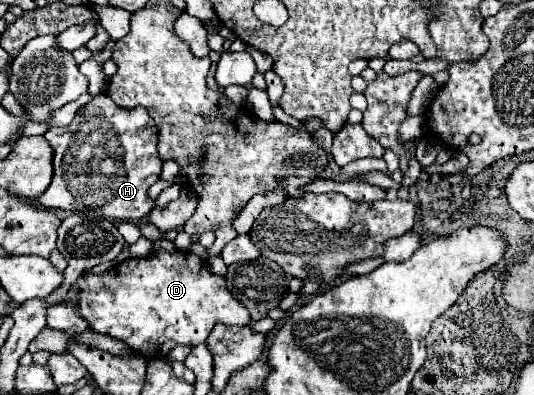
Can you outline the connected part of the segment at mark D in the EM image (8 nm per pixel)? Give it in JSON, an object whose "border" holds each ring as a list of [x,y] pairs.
{"border":[[[162,249],[142,259],[130,257],[118,263],[114,269],[100,273],[100,275],[84,273],[70,287],[62,303],[72,303],[78,309],[78,315],[88,323],[92,331],[120,339],[138,355],[146,355],[148,359],[164,359],[176,345],[204,343],[216,323],[250,325],[252,321],[246,307],[242,307],[242,303],[238,303],[226,289],[224,277],[212,273],[208,269],[208,263],[190,251],[164,251]]]}

